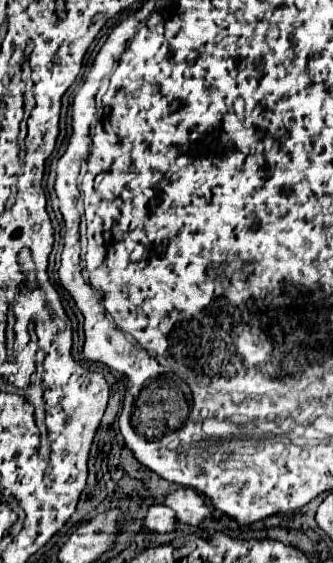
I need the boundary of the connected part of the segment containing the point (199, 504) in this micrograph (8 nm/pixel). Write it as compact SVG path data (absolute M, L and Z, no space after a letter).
M179 488L169 492L163 504L175 512L177 520L193 524L193 526L201 524L201 520L211 514L209 506L205 506L203 498L193 488Z

